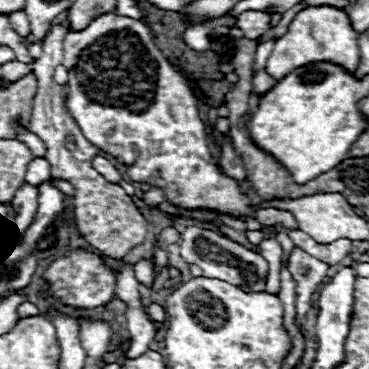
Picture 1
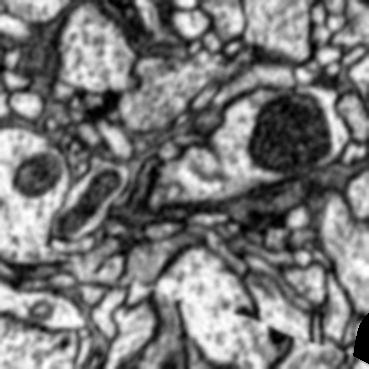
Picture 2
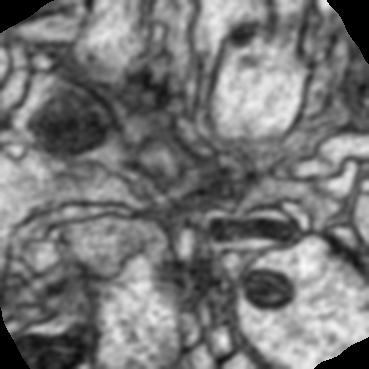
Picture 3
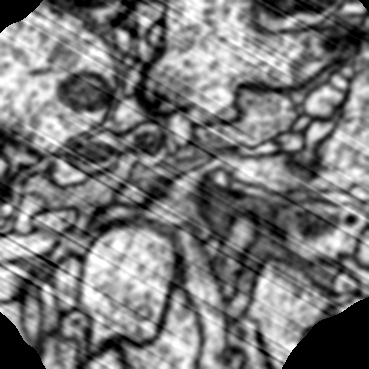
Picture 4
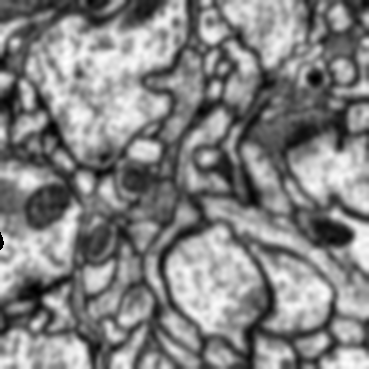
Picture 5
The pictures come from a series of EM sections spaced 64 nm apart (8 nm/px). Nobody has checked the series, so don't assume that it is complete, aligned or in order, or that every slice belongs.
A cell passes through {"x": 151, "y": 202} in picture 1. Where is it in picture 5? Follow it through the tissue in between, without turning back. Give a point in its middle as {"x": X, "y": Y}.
{"x": 208, "y": 158}

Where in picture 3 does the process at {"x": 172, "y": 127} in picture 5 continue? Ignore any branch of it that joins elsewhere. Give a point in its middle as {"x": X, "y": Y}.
{"x": 102, "y": 244}

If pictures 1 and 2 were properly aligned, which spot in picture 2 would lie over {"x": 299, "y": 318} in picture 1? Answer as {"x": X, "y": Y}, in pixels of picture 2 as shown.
{"x": 48, "y": 276}

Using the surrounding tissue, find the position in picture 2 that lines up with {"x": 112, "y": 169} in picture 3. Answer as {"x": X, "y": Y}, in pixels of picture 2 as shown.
{"x": 226, "y": 133}

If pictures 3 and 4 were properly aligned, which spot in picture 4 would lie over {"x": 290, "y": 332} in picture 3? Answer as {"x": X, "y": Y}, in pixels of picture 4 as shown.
{"x": 59, "y": 53}

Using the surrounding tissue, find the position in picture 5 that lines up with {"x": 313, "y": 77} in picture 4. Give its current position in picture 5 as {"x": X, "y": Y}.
{"x": 181, "y": 17}

